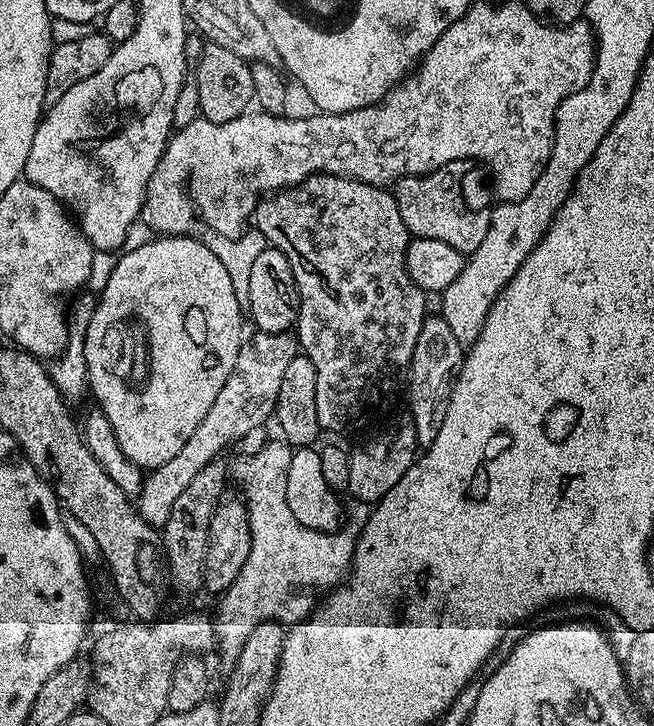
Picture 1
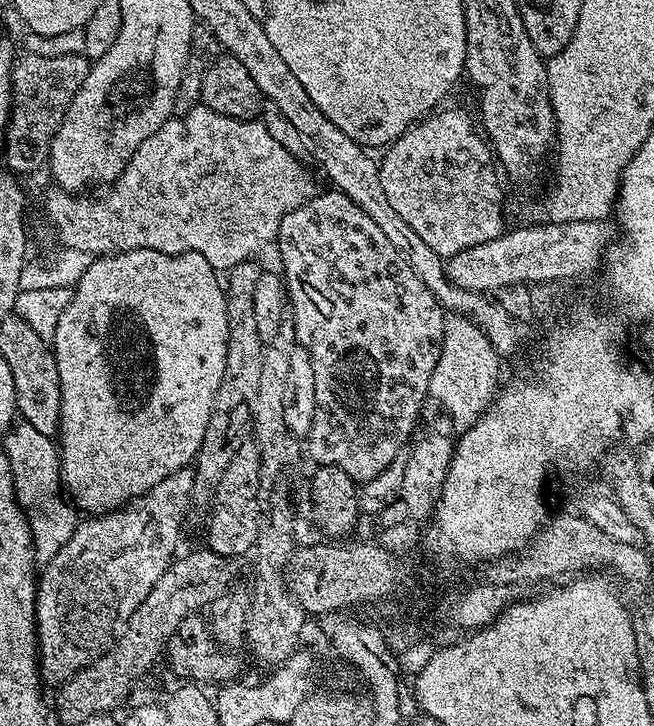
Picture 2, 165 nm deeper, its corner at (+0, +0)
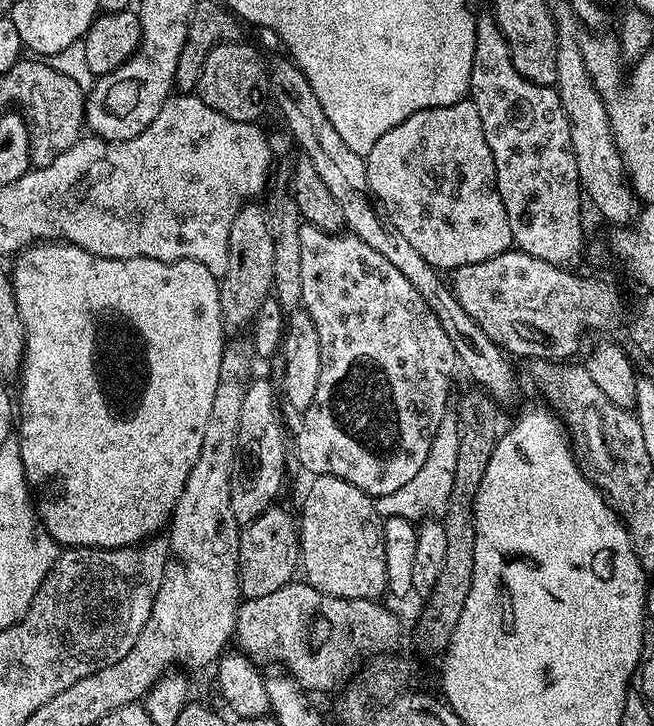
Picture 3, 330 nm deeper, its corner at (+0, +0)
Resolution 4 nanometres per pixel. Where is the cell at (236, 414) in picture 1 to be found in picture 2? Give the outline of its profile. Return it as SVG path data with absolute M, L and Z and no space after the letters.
M186 467L178 470L121 508L81 519L70 542L66 542L66 546L62 546L58 554L54 554L54 558L43 565L36 586L36 651L45 685L65 684L71 676L77 676L86 666L113 648L117 638L124 632L124 627L130 622L134 610L146 602L146 594L154 590L154 582L162 578L177 555L176 543L180 540L180 527L184 524L188 503L191 505L194 500L193 490L193 469Z

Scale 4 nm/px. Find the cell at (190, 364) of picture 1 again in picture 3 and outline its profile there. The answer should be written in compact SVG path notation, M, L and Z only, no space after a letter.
M36 242L23 249L15 257L16 265L10 268L12 289L18 306L18 314L24 323L26 346L24 347L24 363L20 369L18 383L20 383L20 396L18 392L18 439L20 441L20 457L22 466L26 470L28 486L34 493L36 514L40 518L40 525L55 538L57 544L70 548L130 548L159 533L160 528L169 523L172 511L176 509L178 498L186 486L186 478L190 478L190 470L194 470L194 462L198 462L198 450L202 450L202 433L206 431L206 422L210 418L210 406L214 402L214 390L218 390L218 366L222 366L222 354L226 343L226 329L224 315L220 313L220 282L218 277L210 274L202 262L193 260L175 260L174 263L151 260L150 258L102 258L82 250L77 244L67 242Z

